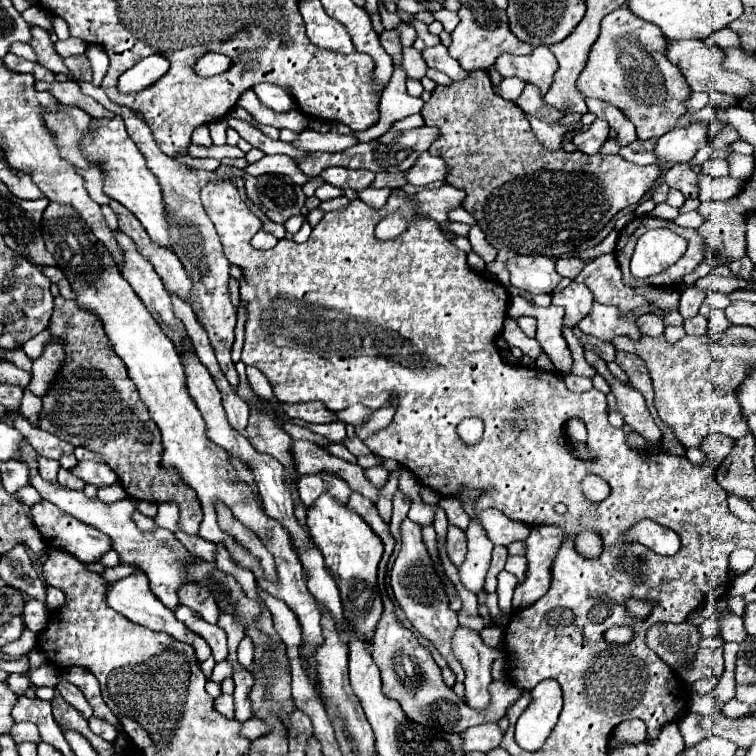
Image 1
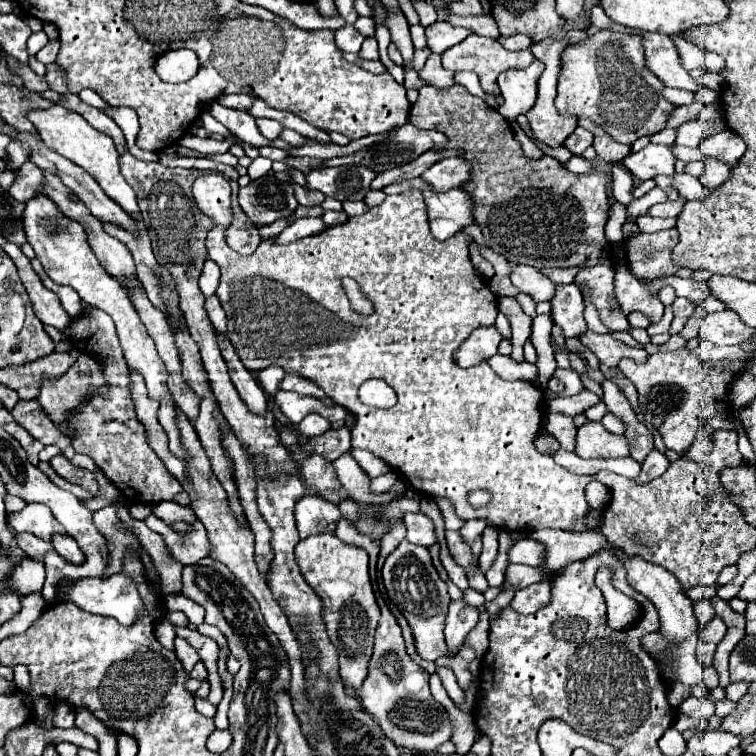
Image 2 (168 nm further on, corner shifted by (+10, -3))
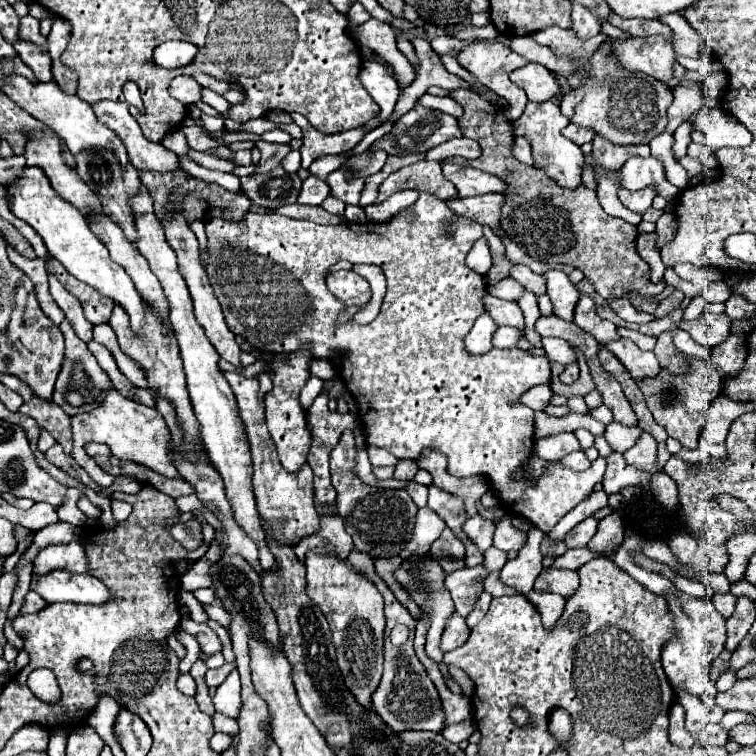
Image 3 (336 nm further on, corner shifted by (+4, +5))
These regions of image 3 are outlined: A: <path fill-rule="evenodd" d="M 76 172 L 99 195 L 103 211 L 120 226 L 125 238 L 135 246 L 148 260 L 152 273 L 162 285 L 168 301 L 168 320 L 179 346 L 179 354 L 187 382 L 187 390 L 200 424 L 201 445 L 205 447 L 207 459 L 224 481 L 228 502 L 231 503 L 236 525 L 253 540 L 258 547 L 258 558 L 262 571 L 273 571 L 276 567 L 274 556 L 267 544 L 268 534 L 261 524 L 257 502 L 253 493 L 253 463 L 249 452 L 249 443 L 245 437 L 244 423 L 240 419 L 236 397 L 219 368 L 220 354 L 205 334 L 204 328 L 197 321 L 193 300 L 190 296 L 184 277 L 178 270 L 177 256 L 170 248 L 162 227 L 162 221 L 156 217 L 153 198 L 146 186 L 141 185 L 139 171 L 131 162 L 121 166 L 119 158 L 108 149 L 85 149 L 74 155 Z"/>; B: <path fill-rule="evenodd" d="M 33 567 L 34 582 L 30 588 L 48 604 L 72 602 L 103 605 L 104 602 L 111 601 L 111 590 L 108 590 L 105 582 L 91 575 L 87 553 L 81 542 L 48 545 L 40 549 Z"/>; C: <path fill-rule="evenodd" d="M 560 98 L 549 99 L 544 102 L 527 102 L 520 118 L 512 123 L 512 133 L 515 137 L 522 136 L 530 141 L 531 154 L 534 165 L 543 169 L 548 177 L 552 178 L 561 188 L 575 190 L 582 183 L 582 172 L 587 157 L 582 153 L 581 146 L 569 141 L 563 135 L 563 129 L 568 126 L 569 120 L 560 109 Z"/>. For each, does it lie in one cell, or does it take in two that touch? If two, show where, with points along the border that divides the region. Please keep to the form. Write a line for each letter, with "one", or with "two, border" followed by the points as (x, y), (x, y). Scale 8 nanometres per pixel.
A: two, border (141, 185), (129, 201), (130, 210), (134, 216), (135, 242)
B: two, border (34, 571), (38, 576), (58, 568), (72, 570), (76, 573), (89, 573)
C: one

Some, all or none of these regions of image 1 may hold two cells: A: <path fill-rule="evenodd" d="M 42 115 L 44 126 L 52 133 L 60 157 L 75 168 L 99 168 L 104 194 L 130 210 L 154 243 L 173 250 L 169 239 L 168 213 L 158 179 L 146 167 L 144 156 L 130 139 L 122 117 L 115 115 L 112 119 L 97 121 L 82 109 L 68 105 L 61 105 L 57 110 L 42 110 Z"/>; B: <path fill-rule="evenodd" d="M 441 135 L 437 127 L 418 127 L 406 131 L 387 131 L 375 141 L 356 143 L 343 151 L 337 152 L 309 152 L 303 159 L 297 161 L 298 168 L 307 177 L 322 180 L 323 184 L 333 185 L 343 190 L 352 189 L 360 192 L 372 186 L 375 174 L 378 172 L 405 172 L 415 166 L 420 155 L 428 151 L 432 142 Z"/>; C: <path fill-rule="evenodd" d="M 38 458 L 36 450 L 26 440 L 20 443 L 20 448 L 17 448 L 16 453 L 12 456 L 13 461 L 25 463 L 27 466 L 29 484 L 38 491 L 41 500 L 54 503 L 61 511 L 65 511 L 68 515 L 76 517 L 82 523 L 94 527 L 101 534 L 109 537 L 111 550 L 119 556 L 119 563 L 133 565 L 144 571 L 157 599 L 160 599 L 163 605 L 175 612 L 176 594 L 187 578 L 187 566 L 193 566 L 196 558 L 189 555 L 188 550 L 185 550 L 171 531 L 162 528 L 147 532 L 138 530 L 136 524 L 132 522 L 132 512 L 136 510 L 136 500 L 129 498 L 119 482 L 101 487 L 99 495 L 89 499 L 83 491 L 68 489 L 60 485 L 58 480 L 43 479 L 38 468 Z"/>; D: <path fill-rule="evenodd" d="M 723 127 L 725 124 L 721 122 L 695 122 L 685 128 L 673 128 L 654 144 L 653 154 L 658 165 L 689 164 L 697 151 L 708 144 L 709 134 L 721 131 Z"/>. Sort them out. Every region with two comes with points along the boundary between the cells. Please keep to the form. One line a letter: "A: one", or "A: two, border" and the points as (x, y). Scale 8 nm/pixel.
A: two, border (91, 118), (86, 132), (79, 140), (79, 149), (83, 156), (93, 165)
B: two, border (374, 174), (366, 168), (353, 169), (332, 165), (326, 167), (317, 176)
C: two, border (99, 494), (99, 497), (108, 503), (121, 498), (128, 498)
D: one

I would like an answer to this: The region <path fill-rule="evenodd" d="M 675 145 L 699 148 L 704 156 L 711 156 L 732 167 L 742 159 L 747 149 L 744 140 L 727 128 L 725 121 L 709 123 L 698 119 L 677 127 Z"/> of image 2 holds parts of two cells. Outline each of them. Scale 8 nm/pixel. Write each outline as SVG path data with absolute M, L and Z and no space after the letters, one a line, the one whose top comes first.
M692 119L677 127L675 145L699 148L703 140L723 131L725 128L727 128L725 121L709 123Z
M729 128L709 136L699 146L704 156L711 156L730 166L736 165L744 156L747 146L744 140Z

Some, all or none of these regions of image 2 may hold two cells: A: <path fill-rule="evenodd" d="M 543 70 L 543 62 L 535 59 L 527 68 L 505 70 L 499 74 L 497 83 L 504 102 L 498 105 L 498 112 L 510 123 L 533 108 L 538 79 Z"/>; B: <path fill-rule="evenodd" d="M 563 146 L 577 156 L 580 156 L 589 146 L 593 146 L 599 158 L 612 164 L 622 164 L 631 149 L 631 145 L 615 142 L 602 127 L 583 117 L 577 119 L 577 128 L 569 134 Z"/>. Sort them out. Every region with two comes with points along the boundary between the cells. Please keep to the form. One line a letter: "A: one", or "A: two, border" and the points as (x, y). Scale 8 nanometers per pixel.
A: one
B: two, border (577, 126), (586, 127), (592, 132), (593, 139), (591, 145)

